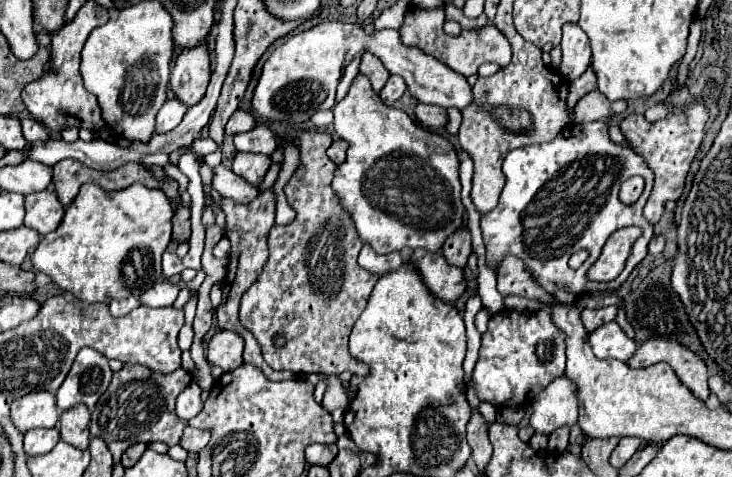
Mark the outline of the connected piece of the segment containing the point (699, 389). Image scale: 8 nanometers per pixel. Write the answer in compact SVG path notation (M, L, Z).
M648 339L642 343L636 353L630 357L628 365L630 367L648 367L654 363L668 363L678 379L702 401L708 399L710 389L708 389L708 371L706 363L692 353L688 347L680 345L678 341L672 339Z

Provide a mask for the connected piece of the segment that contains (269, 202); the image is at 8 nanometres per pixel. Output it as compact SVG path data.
M268 187L264 189L256 201L248 203L248 205L240 205L240 203L234 203L232 199L224 199L222 201L222 211L226 213L226 223L228 223L228 229L226 229L226 237L230 239L232 243L232 253L230 253L230 263L228 263L228 279L222 281L222 291L224 291L224 299L222 299L222 305L218 307L216 311L216 321L218 321L218 327L220 329L230 329L230 331L236 331L242 335L244 339L244 363L252 363L256 367L262 369L262 373L270 379L270 381L282 381L282 379L294 379L296 375L294 373L278 373L274 371L272 367L269 367L264 363L262 359L262 351L256 343L256 339L252 337L250 331L246 331L240 321L238 321L238 305L240 305L240 297L242 293L246 291L246 287L250 287L254 283L254 279L258 279L264 263L268 261L268 233L270 229L274 227L274 215L276 215L276 193L274 193L274 187Z

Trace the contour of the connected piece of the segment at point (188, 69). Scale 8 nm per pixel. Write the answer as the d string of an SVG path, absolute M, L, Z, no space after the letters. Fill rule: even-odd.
M206 45L186 49L178 55L176 67L170 73L170 89L178 101L182 101L186 107L192 107L204 97L210 73L212 69Z

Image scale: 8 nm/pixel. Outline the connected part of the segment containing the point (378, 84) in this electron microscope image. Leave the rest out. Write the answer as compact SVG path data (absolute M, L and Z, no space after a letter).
M364 53L362 55L362 61L360 61L360 73L366 75L374 87L376 93L382 91L386 79L388 79L388 69L382 65L382 61L372 55L372 53Z

